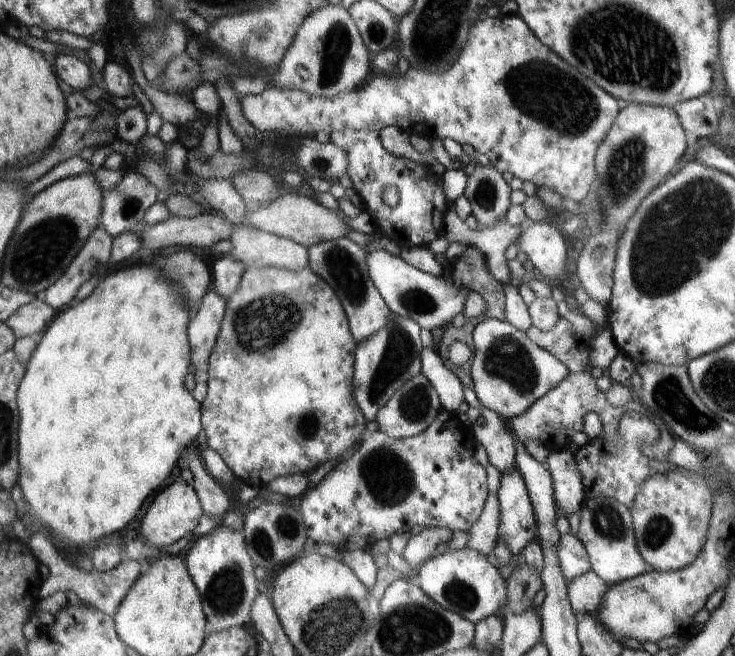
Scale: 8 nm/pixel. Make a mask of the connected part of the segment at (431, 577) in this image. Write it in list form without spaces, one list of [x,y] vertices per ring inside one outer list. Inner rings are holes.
[[[468,546],[430,557],[417,572],[418,586],[443,609],[459,614],[471,623],[498,615],[501,610],[508,609],[507,580],[486,557]]]

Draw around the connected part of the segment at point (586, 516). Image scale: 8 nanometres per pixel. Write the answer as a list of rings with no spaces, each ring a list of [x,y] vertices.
[[[599,496],[581,503],[577,539],[586,546],[594,571],[608,586],[630,580],[647,573],[649,564],[642,558],[637,547],[633,520],[629,508],[616,499]]]

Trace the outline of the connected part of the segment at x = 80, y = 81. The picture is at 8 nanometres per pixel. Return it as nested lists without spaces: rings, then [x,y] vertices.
[[[68,54],[55,59],[57,76],[74,90],[84,92],[94,85],[91,68],[82,59]]]

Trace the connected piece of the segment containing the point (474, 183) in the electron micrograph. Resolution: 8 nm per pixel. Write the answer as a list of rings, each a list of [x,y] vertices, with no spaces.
[[[476,164],[474,171],[467,176],[464,196],[470,202],[477,222],[490,227],[496,221],[505,220],[511,192],[501,172],[492,166]]]

